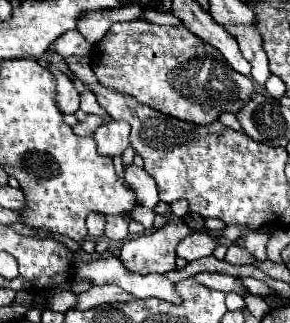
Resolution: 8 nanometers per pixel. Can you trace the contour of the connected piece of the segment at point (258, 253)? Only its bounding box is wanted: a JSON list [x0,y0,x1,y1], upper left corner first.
[244,230,272,260]

